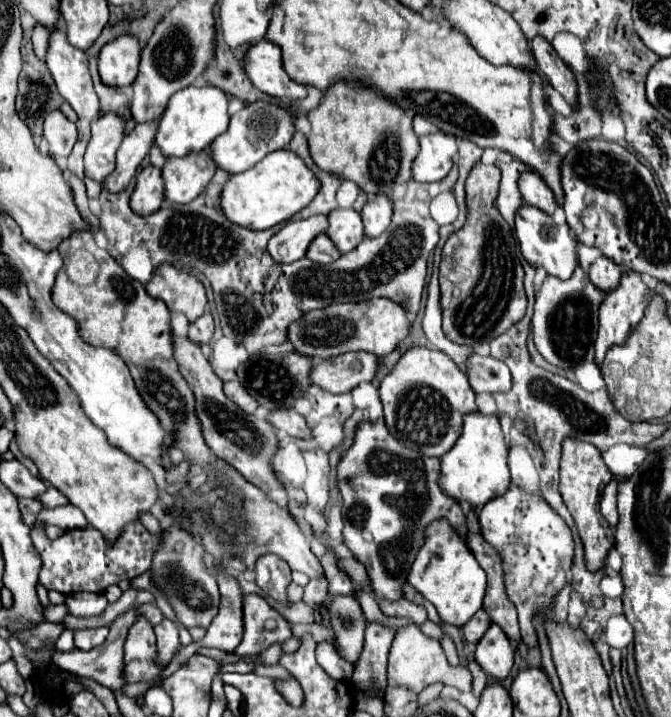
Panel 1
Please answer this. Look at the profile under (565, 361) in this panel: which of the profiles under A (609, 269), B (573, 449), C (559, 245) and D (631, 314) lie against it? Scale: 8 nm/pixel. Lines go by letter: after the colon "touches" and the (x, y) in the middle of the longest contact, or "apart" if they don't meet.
A: touches (594, 285)
B: apart
C: touches (563, 279)
D: touches (597, 329)

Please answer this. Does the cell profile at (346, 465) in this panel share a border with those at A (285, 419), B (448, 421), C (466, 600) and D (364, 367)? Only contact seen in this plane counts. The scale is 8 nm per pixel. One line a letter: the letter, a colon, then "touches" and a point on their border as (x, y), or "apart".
A: apart
B: touches (405, 445)
C: touches (424, 539)
D: apart

